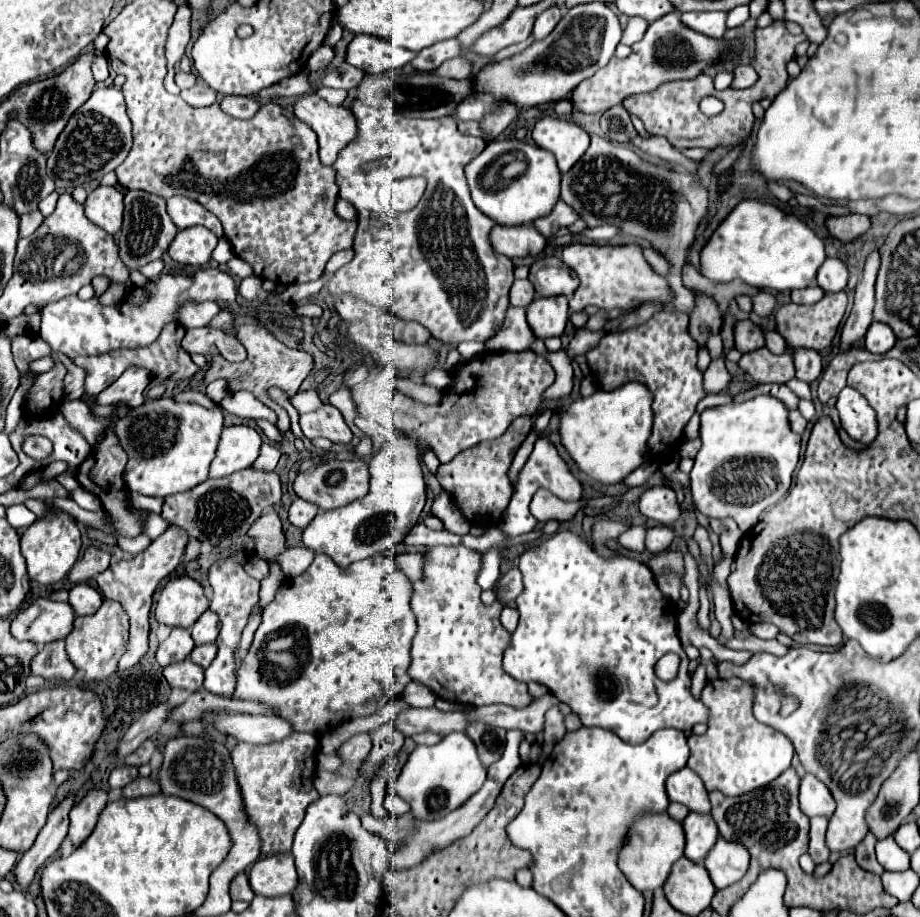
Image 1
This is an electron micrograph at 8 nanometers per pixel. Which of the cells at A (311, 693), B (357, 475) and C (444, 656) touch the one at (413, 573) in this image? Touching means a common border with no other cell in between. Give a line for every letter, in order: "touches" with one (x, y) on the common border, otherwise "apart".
A: touches (403, 571)
B: apart
C: touches (423, 568)

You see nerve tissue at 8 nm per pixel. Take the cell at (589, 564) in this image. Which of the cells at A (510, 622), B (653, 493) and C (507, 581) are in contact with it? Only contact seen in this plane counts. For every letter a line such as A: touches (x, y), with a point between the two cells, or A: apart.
A: touches (518, 618)
B: apart
C: touches (522, 584)

